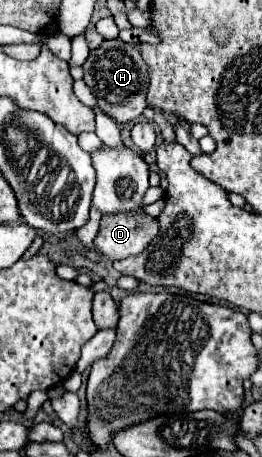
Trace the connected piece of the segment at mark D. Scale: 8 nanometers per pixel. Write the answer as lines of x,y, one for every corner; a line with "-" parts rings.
142,210
108,214
100,220
100,232
94,238
94,248
110,260
122,260
140,254
156,234
158,220

